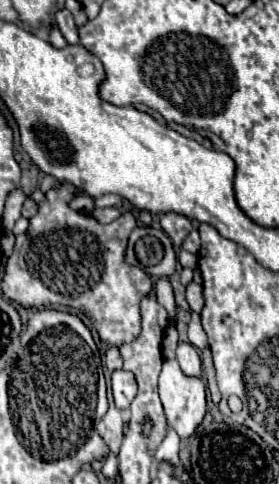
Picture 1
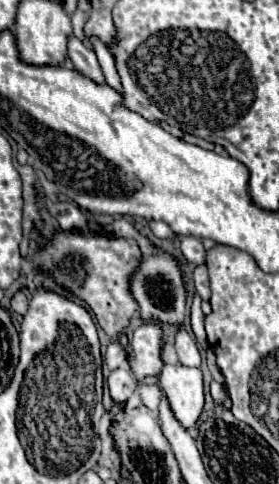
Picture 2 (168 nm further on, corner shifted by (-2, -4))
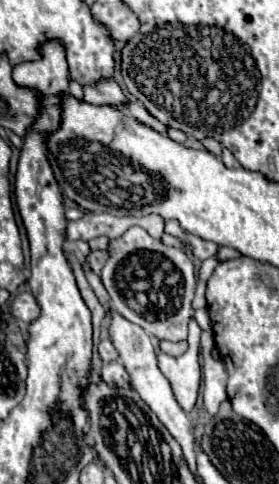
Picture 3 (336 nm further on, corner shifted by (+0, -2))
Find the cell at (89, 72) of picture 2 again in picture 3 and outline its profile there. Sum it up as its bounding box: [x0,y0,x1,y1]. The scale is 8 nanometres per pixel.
[84,78,126,106]

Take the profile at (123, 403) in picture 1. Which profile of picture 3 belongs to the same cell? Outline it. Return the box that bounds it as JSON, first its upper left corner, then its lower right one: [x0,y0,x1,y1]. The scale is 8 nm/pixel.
[100,362,128,388]

